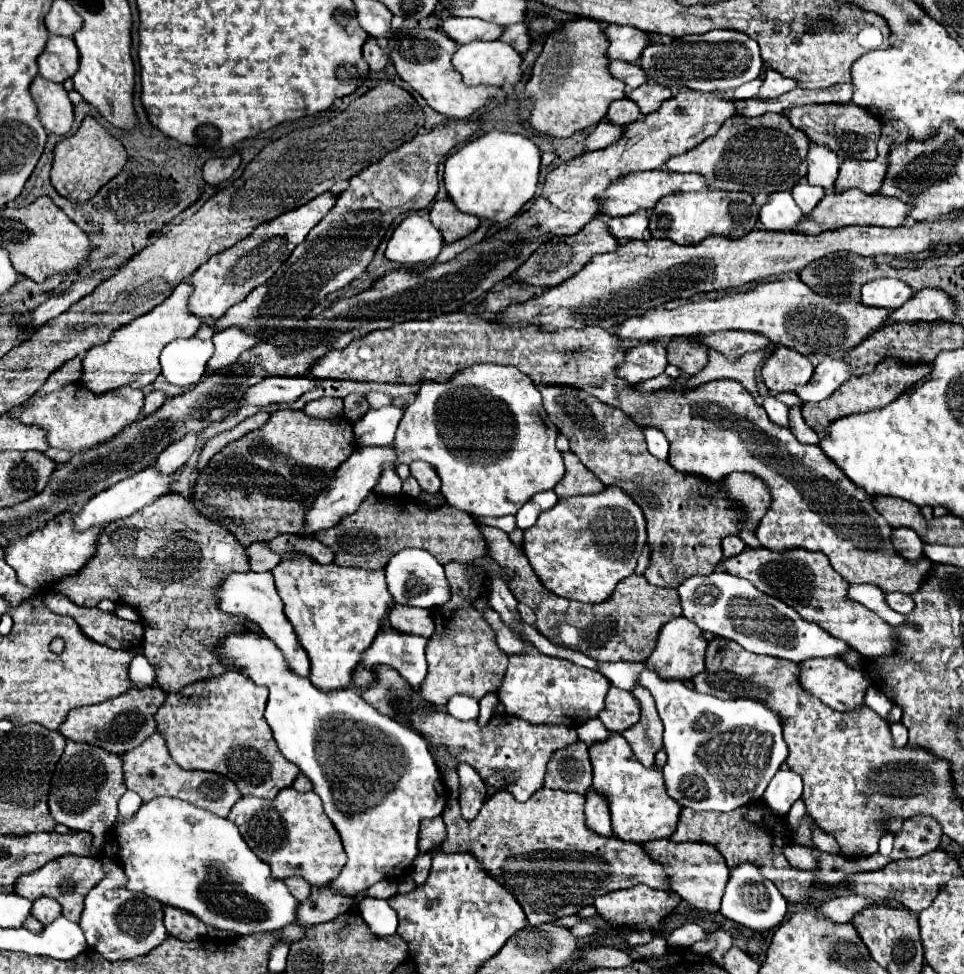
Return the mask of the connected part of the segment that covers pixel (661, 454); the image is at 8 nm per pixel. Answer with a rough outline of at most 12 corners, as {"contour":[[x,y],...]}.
{"contour":[[642,426],[650,454],[668,458],[668,440],[664,432]]}

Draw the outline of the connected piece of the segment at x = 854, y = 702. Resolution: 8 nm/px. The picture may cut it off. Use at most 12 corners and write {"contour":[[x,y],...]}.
{"contour":[[836,656],[806,660],[800,684],[838,712],[862,706],[868,680]]}

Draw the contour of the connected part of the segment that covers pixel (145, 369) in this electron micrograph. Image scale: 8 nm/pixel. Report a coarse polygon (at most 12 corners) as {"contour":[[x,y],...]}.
{"contour":[[182,282],[148,314],[120,326],[82,360],[96,396],[144,388],[160,376],[160,352],[192,338]]}

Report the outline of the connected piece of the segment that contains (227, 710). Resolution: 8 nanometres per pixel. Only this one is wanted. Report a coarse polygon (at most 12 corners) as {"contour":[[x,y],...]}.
{"contour":[[228,670],[168,694],[156,732],[184,770],[274,798],[300,774]]}

